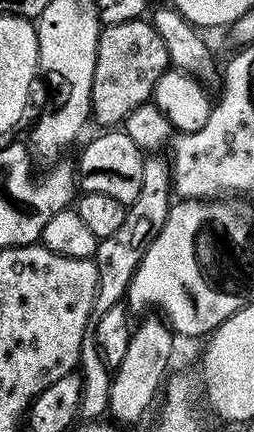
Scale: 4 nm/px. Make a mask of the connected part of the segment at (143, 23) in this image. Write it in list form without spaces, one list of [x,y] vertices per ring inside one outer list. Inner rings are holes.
[[[146,17],[128,20],[126,24],[103,26],[99,32],[96,67],[93,71],[90,117],[94,121],[99,121],[103,125],[100,127],[103,128],[115,128],[126,123],[127,117],[138,106],[146,106],[152,101],[157,80],[161,80],[161,76],[170,66],[169,52],[166,51],[165,43],[161,40],[161,35],[157,32],[153,22]]]

